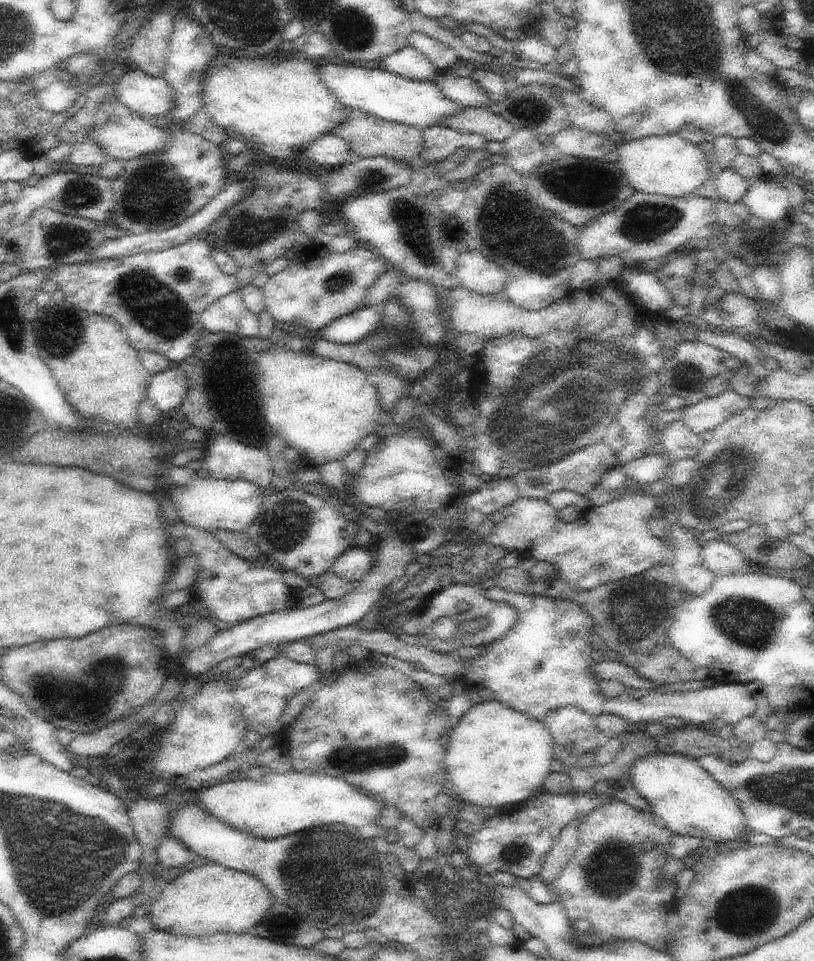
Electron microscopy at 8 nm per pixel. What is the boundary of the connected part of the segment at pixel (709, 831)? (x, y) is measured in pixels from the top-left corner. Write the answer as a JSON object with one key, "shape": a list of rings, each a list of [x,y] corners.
{"shape":[[[657,752],[655,756],[640,758],[632,766],[631,782],[647,800],[657,820],[672,834],[708,838],[722,844],[738,838],[747,828],[737,798],[691,757]]]}

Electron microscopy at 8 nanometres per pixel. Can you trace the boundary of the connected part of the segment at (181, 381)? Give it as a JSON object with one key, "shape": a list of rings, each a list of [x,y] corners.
{"shape":[[[170,366],[167,370],[151,376],[148,399],[160,411],[170,411],[180,407],[187,398],[188,380],[180,366]]]}

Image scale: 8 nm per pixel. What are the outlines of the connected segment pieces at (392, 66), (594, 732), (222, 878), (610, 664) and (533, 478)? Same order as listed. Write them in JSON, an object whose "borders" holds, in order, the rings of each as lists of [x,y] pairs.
{"borders":[[[[408,45],[390,54],[384,60],[384,68],[390,73],[418,81],[432,79],[437,71],[426,56]]],[[[573,705],[551,711],[543,724],[554,738],[555,759],[562,760],[564,766],[567,766],[568,769],[578,766],[578,760],[582,755],[589,751],[597,752],[608,740],[598,731],[594,716]]],[[[201,861],[167,886],[150,903],[148,917],[155,928],[174,935],[200,937],[215,933],[249,933],[272,908],[275,897],[252,874]]],[[[606,659],[604,662],[595,662],[591,665],[591,670],[592,673],[595,673],[596,679],[615,679],[622,682],[626,687],[633,687],[634,689],[652,691],[660,686],[642,679],[630,666],[618,661]]],[[[601,441],[567,455],[555,464],[521,471],[514,478],[520,497],[545,499],[548,501],[552,493],[563,489],[584,496],[588,495],[600,484],[602,476],[615,465],[617,465],[617,454],[610,449],[608,444]]]]}

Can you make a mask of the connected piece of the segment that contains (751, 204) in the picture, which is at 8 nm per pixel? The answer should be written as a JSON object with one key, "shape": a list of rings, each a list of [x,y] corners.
{"shape":[[[757,179],[742,203],[748,207],[751,215],[764,219],[768,224],[792,218],[789,190],[783,188],[782,183]]]}

